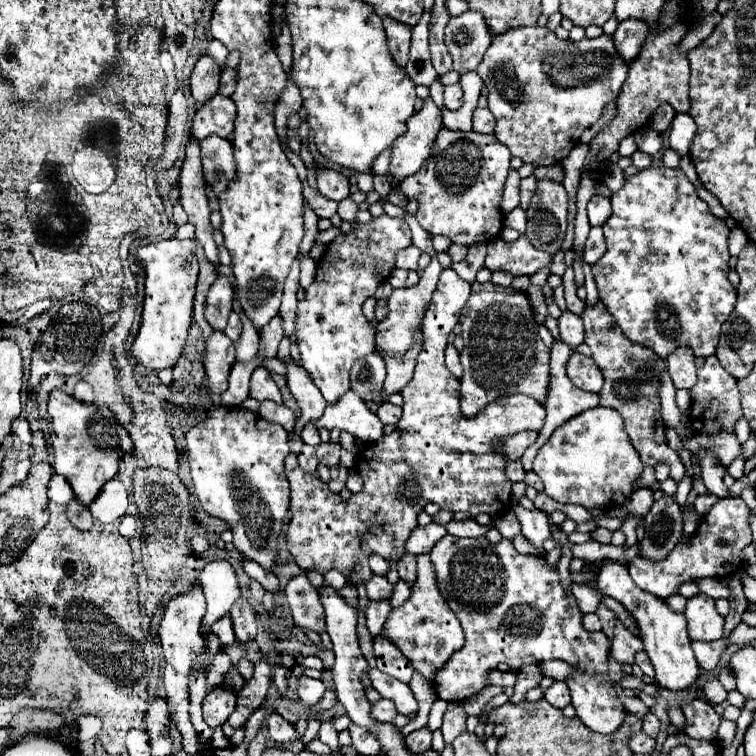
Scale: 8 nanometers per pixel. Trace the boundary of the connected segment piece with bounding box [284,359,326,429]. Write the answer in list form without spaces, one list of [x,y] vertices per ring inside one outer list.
[[[294,359],[286,361],[284,365],[286,365],[286,375],[288,375],[288,387],[294,395],[294,399],[298,401],[298,407],[302,409],[302,417],[296,419],[296,427],[304,429],[304,425],[308,421],[318,419],[322,415],[326,401],[302,365],[298,365]]]

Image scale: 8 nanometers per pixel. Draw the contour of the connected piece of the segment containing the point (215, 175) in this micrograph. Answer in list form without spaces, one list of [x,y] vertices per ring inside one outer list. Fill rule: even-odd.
[[[212,135],[200,141],[200,149],[202,149],[204,179],[212,185],[214,193],[220,195],[236,175],[232,145],[228,139]]]

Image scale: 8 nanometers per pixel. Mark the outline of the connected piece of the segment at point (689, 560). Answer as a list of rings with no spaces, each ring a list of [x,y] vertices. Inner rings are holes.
[[[718,499],[718,503],[710,509],[710,513],[704,515],[704,519],[702,519],[696,535],[690,539],[690,543],[678,543],[664,561],[634,559],[628,565],[634,583],[640,589],[650,591],[656,597],[670,597],[676,593],[680,583],[686,583],[686,581],[692,581],[698,577],[728,577],[728,575],[736,573],[740,567],[740,551],[748,545],[746,537],[750,537],[750,541],[752,541],[748,517],[750,517],[750,513],[742,499]],[[724,529],[734,529],[738,541],[732,545],[726,545],[722,549],[722,545],[718,543],[718,537],[722,535]]]

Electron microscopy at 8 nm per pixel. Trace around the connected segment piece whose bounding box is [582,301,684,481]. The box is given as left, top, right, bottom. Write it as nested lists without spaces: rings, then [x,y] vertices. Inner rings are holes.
[[[604,303],[586,305],[582,311],[584,319],[584,343],[592,349],[592,359],[604,373],[604,387],[600,391],[600,405],[616,409],[624,419],[624,429],[640,453],[640,459],[646,467],[656,467],[658,463],[666,463],[670,467],[670,475],[680,481],[684,475],[684,463],[676,451],[672,451],[664,437],[664,419],[660,413],[660,373],[666,371],[666,359],[656,357],[652,349],[628,341],[622,329],[616,325],[614,317],[610,317]]]

